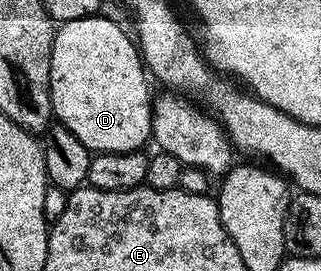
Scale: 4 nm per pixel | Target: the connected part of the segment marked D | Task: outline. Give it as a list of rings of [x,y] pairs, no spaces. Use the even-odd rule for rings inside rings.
[[[89,16],[82,19],[74,19],[71,22],[63,22],[54,31],[54,43],[51,50],[51,108],[53,110],[53,117],[57,119],[61,125],[67,126],[69,130],[74,133],[76,140],[80,140],[92,152],[101,152],[104,154],[127,154],[133,150],[141,151],[142,145],[145,142],[149,143],[152,138],[152,131],[150,125],[154,119],[154,112],[152,109],[152,97],[150,98],[150,86],[146,83],[148,79],[148,71],[140,57],[139,51],[131,42],[126,42],[126,34],[120,27],[114,26],[114,22],[110,18],[102,18],[103,16]]]

